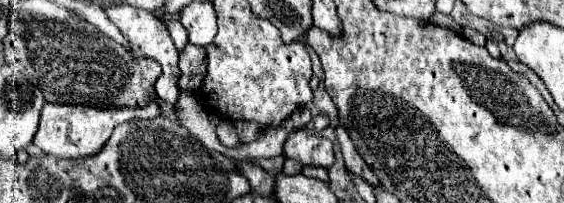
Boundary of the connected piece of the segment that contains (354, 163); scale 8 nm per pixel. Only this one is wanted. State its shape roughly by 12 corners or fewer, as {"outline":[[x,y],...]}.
{"outline":[[344,127],[336,129],[346,167],[370,185],[380,185],[378,177],[354,149]]}

